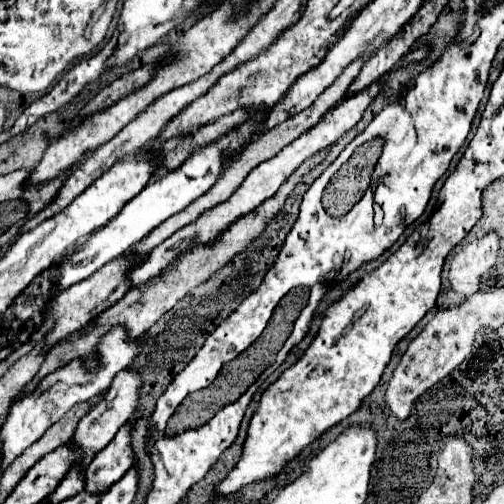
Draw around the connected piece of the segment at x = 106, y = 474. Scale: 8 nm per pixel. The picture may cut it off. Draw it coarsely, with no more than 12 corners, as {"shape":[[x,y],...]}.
{"shape":[[132,423],[94,455],[86,489],[104,493],[134,465]]}

